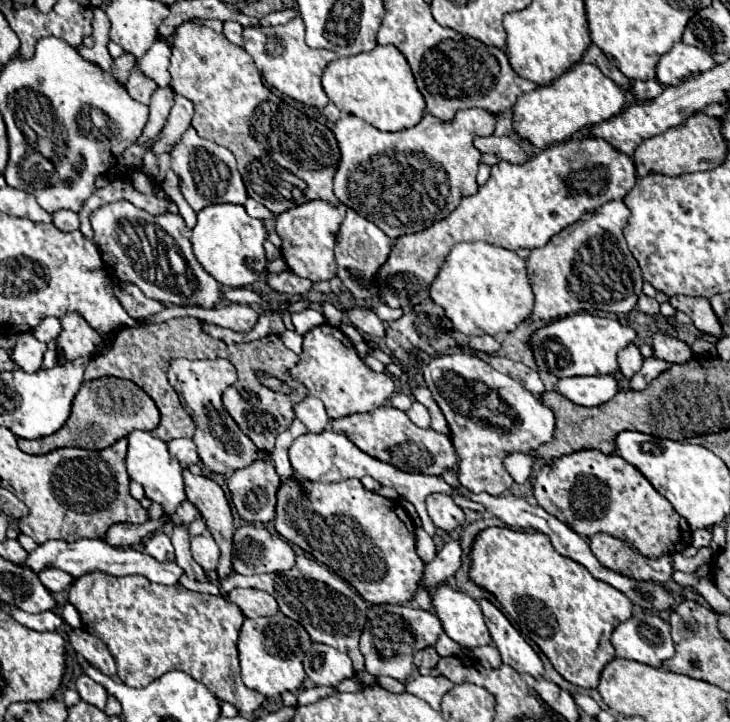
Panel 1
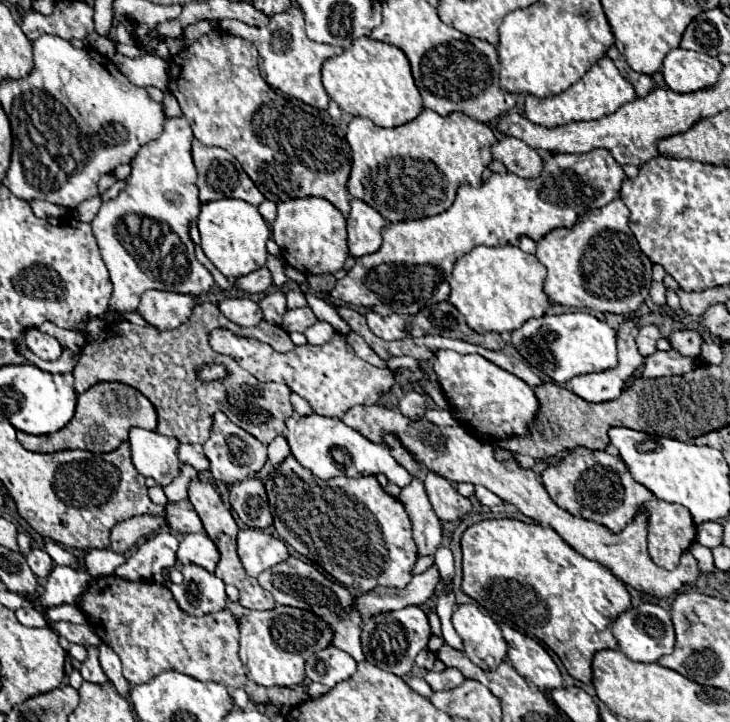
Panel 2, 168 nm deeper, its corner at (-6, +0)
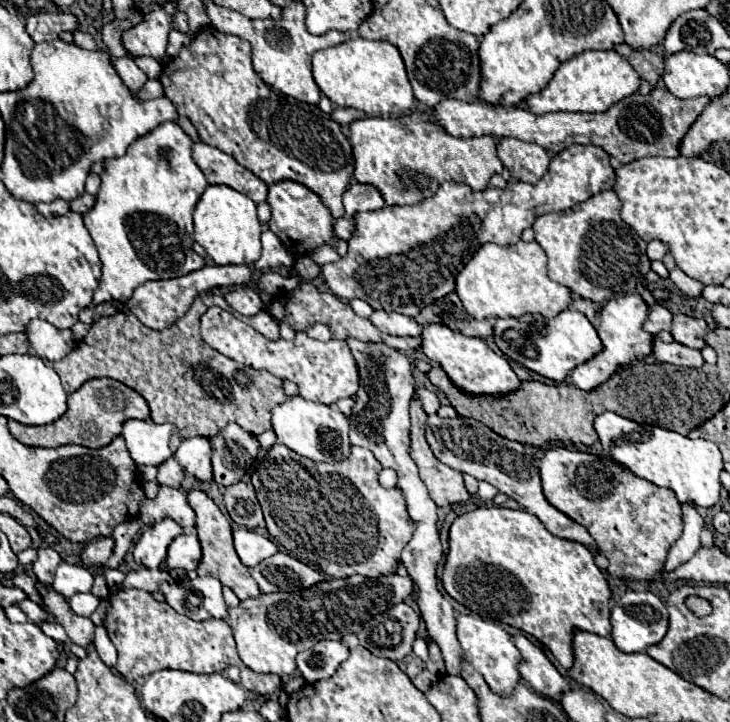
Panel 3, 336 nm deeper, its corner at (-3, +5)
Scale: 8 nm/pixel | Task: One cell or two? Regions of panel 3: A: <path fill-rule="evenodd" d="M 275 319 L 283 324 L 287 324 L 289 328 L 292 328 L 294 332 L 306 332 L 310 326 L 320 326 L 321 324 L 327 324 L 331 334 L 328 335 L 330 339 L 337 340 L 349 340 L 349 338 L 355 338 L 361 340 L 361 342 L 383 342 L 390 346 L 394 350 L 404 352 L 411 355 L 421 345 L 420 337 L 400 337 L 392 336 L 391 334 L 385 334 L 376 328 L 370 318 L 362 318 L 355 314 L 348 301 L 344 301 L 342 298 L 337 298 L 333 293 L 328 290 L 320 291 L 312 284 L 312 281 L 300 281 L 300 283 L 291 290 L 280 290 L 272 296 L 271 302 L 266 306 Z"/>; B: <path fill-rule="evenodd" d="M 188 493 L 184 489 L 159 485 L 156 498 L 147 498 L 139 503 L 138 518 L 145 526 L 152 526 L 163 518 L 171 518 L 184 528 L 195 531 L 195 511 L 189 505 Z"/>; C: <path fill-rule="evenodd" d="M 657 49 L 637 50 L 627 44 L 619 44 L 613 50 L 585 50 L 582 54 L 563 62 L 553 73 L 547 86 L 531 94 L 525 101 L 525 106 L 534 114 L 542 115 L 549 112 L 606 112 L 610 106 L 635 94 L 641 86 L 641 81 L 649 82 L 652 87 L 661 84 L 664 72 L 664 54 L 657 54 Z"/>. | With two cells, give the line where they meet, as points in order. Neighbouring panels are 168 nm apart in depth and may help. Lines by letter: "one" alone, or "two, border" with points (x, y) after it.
A: one
B: one
C: two, border (613, 49), (620, 53), (634, 67), (642, 79)

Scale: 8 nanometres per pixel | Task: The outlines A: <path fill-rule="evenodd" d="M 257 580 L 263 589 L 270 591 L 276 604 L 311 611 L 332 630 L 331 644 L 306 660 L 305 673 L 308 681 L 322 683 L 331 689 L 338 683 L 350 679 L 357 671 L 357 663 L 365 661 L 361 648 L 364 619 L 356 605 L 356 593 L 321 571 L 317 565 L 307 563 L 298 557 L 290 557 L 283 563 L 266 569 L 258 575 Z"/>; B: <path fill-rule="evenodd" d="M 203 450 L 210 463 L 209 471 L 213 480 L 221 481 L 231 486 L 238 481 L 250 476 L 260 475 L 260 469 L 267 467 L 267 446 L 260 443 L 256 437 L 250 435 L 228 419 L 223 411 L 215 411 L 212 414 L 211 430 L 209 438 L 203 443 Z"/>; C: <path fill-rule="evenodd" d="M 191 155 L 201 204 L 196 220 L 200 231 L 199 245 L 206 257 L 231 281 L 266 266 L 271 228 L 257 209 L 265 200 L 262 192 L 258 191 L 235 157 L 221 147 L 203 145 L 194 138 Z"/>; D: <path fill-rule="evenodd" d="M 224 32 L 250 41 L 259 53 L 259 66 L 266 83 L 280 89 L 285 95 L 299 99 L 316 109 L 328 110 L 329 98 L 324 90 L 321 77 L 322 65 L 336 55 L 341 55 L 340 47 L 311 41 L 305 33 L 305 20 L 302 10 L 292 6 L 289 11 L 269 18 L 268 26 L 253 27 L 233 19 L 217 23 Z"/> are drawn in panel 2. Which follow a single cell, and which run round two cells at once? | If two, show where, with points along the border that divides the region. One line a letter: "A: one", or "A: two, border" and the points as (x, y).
A: two, border (330, 644), (344, 650), (357, 662)
B: one
C: two, border (201, 204), (210, 200), (231, 197), (241, 198), (257, 207)
D: one

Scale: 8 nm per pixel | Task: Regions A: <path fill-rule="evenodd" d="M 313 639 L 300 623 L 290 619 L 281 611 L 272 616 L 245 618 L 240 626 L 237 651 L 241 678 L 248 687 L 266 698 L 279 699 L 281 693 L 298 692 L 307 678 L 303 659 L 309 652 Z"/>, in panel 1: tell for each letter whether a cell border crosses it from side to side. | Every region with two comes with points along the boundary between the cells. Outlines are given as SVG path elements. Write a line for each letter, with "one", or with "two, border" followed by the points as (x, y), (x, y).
A: one

